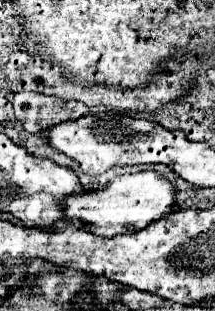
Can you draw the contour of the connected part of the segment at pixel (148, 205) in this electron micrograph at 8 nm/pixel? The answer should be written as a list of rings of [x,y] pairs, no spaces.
[[[148,170],[138,174],[124,174],[114,178],[104,190],[92,190],[72,196],[64,202],[68,218],[78,218],[88,226],[98,226],[100,236],[114,236],[124,230],[142,230],[158,218],[166,218],[176,208],[174,184],[160,172]]]

